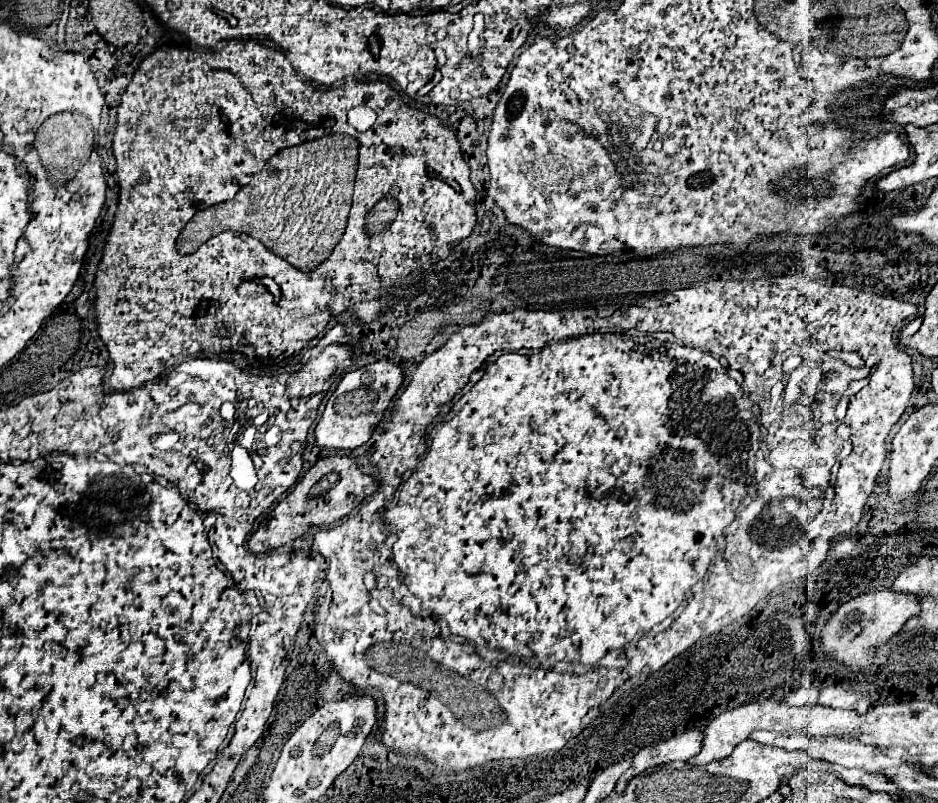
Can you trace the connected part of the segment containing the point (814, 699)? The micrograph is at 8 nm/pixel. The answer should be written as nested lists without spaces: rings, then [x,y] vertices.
[[[802,687],[802,689],[798,689],[796,693],[792,693],[790,697],[786,697],[784,703],[786,703],[786,705],[794,705],[794,707],[818,703],[818,689],[816,689],[816,687]]]

